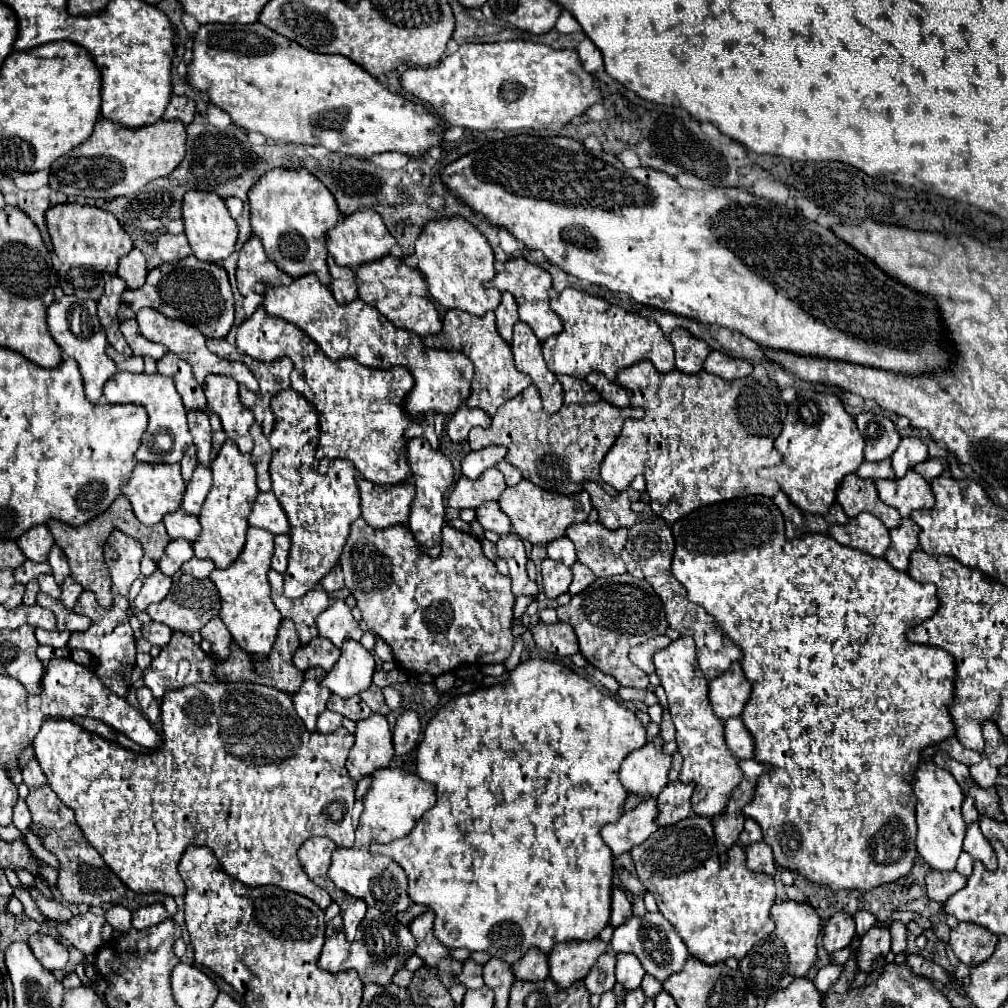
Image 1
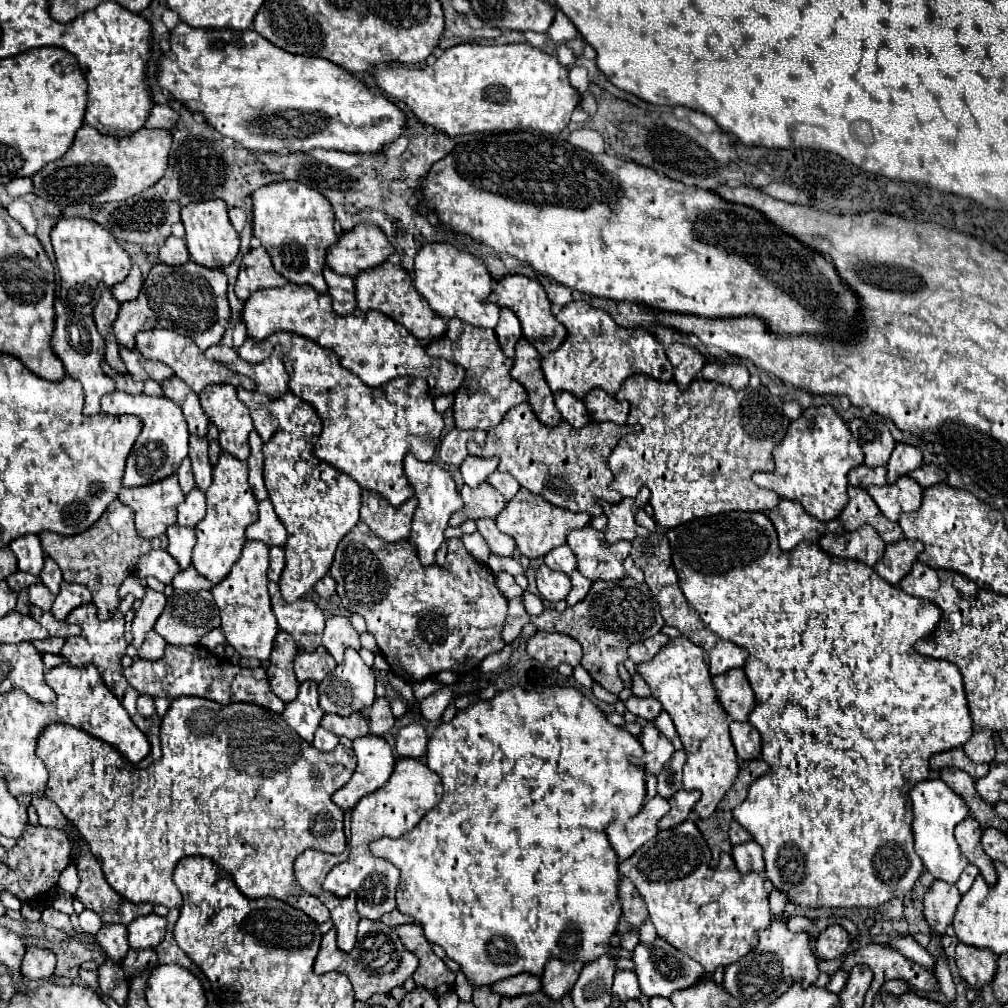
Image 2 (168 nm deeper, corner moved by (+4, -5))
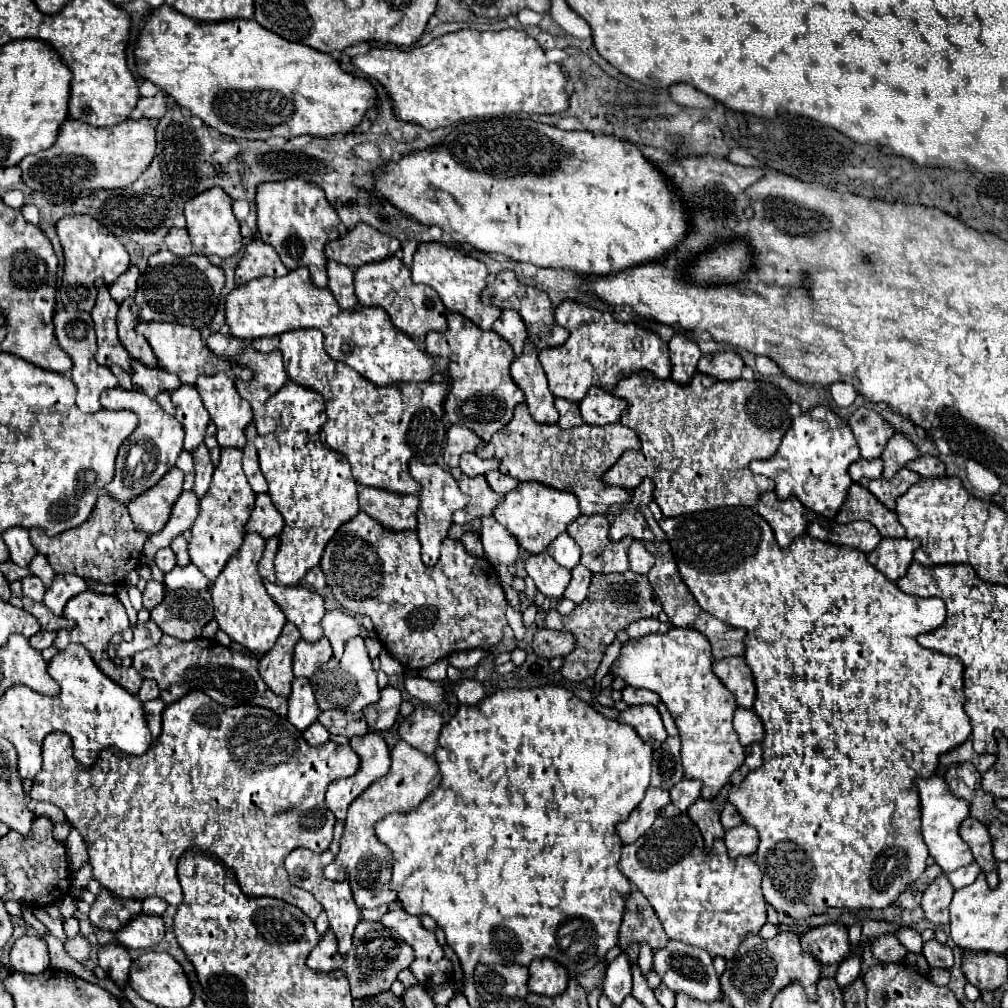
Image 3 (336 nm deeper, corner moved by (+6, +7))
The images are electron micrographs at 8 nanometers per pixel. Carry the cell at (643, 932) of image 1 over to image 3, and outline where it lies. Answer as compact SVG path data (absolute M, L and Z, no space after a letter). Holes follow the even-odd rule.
M670 940L666 948L662 948L660 952L654 954L654 972L662 978L662 982L670 990L684 992L684 994L688 994L690 998L694 998L698 1002L716 1002L716 1000L724 998L718 974L712 966L712 958L702 948Z

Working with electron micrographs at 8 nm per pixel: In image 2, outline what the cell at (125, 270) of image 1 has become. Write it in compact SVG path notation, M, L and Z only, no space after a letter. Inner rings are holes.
M134 264L132 270L130 270L130 274L126 276L126 280L114 284L110 290L112 290L112 294L114 294L114 298L118 302L134 300L140 294L140 290L142 290L142 274L140 274L140 268Z

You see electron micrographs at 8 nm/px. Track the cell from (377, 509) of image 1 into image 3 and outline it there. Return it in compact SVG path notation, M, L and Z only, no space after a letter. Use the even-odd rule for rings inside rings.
M380 488L360 490L360 510L390 530L416 530L418 504L418 496L404 496Z

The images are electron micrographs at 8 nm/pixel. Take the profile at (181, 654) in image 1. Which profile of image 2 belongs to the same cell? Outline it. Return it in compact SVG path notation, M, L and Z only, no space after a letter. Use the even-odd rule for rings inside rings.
M168 646L168 652L160 660L136 658L130 668L124 668L126 680L138 690L138 694L150 694L156 704L158 716L164 716L170 702L178 696L202 696L218 704L230 702L254 702L278 714L284 712L284 702L270 690L268 674L264 668L242 668L228 660L216 658L204 646Z

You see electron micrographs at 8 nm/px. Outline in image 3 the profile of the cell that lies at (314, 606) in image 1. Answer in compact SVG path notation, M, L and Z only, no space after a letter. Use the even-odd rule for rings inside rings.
M304 586L286 588L266 588L286 618L296 624L302 638L316 642L324 636L320 620L324 616L324 598Z

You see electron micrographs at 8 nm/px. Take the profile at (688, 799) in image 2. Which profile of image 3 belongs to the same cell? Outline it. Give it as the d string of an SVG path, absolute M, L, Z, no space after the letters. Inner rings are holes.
M684 778L680 784L676 784L670 790L670 798L672 800L664 808L664 816L676 816L676 814L686 812L686 808L692 806L700 798L700 790L702 790L700 780L688 780L688 778Z

